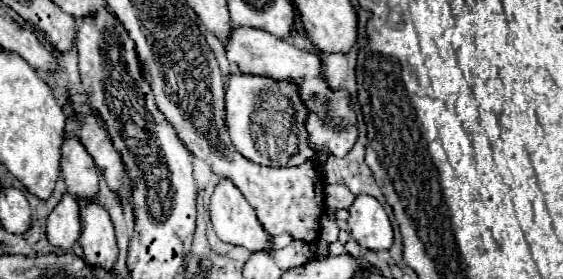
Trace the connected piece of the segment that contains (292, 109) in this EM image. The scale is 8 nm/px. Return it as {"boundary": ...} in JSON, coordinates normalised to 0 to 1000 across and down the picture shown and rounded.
{"boundary":[[[412,262],[401,319],[401,448],[409,498],[426,556],[440,577],[476,599],[526,599],[544,570],[558,570],[547,527],[540,427],[547,391],[533,369],[522,297],[490,297],[476,276]]]}

